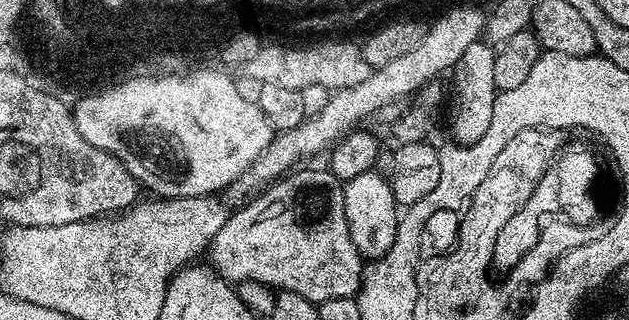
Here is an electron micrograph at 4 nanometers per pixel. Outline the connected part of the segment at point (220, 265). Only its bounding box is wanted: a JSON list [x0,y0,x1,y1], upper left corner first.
[210,168,365,303]

